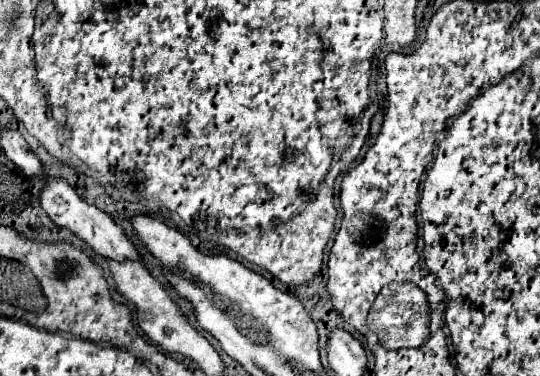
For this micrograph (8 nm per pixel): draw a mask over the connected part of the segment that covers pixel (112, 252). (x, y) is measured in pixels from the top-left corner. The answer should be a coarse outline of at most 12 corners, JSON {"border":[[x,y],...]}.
{"border":[[66,179],[40,189],[54,225],[100,255],[140,261],[108,213],[84,203]]}

